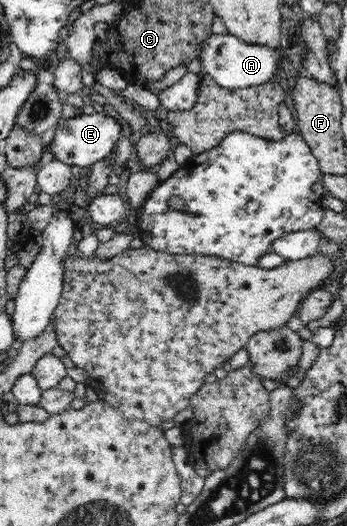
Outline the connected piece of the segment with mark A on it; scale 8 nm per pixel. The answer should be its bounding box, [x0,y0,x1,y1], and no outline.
[201,34,282,89]

